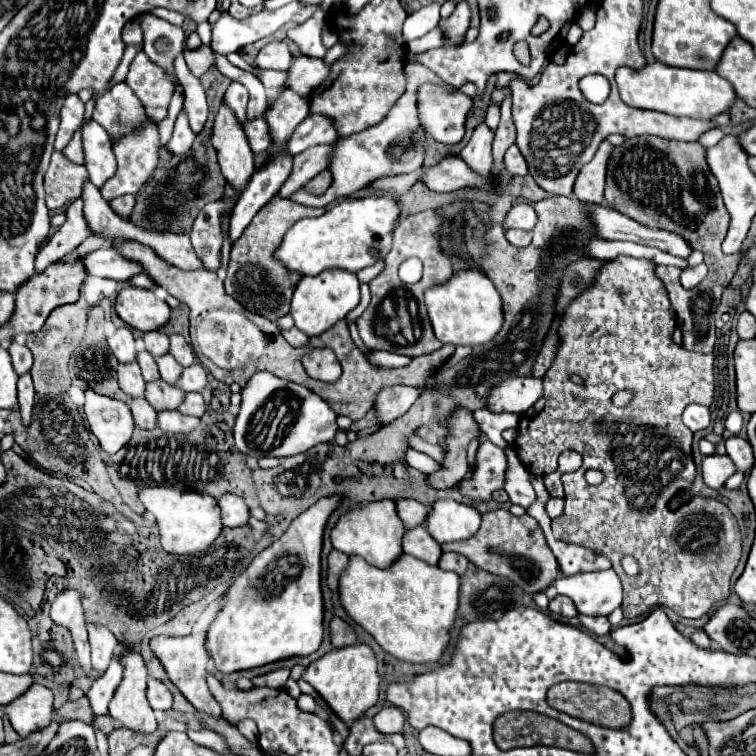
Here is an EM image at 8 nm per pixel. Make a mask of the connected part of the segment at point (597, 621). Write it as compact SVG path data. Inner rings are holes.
M579 614L579 622L587 630L591 630L593 634L599 634L599 636L611 632L611 624L609 624L609 620L605 616L583 616L583 614Z

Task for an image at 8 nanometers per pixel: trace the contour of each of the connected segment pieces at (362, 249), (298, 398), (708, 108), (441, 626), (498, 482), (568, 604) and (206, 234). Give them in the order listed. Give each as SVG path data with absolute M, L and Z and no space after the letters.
M369 194L363 198L343 200L323 216L295 222L293 228L285 234L281 246L275 250L273 258L279 260L287 270L293 270L301 276L313 276L333 268L359 272L361 268L373 266L387 256L391 250L391 236L397 216L399 200L391 194Z
M257 372L241 390L243 402L235 420L235 448L247 456L293 456L311 446L329 442L337 430L337 414L313 390L277 378L271 372Z
M661 62L647 64L643 70L619 68L615 82L621 94L621 100L627 106L641 110L657 110L671 116L687 116L697 120L713 120L715 116L729 112L737 100L735 88L721 78L717 72L697 72L689 68L673 68Z
M403 554L391 568L375 568L359 556L351 556L339 580L339 596L349 616L361 624L377 644L403 662L439 662L451 640L451 628L459 610L459 576L439 566L429 566Z
M489 440L479 444L475 474L469 482L459 484L461 492L475 500L489 500L493 490L499 490L505 482L507 472L507 456L501 448L491 444Z
M555 596L551 602L549 602L549 610L553 614L561 614L561 616L567 616L567 618L573 618L577 616L577 610L575 610L575 604L571 602L571 598L567 596Z
M221 198L210 202L199 212L199 216L193 222L193 228L189 232L193 248L197 256L203 260L203 266L207 270L219 268L219 248L221 248L221 214L230 214L236 199Z

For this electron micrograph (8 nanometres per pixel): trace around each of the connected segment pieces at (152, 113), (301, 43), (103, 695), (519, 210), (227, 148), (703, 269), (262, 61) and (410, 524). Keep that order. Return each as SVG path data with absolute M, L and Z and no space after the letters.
M139 52L131 62L125 80L131 84L131 90L145 106L147 116L161 122L167 116L167 108L173 96L173 84L167 74L155 66L145 52Z
M315 12L307 22L291 28L287 32L287 36L299 46L301 54L323 58L327 54L327 48L323 44L323 28L325 26L327 26L327 14Z
M117 652L115 658L111 660L111 666L107 668L107 672L103 676L99 676L93 682L91 690L87 692L89 702L91 702L91 708L93 708L93 712L97 716L107 714L107 706L109 706L109 702L111 702L111 698L113 698L119 682L121 682L121 678L123 678L121 658L123 658L123 652Z
M521 202L521 204L515 204L507 218L505 218L505 230L507 228L519 228L519 230L533 230L535 228L535 222L537 222L537 212L533 208L533 204L527 204L527 202Z
M221 106L219 114L215 118L213 128L213 146L219 156L221 172L227 180L227 184L241 194L247 188L247 182L251 180L255 158L251 154L251 148L247 144L243 126L237 122L237 118L231 114L229 108Z
M699 264L695 268L685 268L681 272L681 286L683 288L695 288L705 276L707 276L707 264Z
M273 40L265 44L257 54L259 68L273 68L273 70L287 70L291 66L291 52L285 42Z
M401 498L395 504L397 504L397 514L403 520L403 524L405 524L407 530L425 524L427 514L429 514L427 506L423 506L421 502L417 502L413 498Z

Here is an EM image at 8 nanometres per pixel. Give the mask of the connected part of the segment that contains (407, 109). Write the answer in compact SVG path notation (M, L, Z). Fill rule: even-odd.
M407 61L404 66L406 77L405 94L399 98L399 102L391 108L387 118L363 132L351 134L347 138L339 138L333 144L333 152L329 156L329 166L327 170L333 176L333 182L325 194L314 196L309 194L305 188L299 189L290 199L299 204L311 207L325 207L329 202L341 198L341 196L351 196L375 178L389 176L389 174L401 174L401 172L413 172L423 164L423 152L425 152L425 138L423 130L417 118L417 86L425 82L443 82L437 78L428 68L416 61Z

